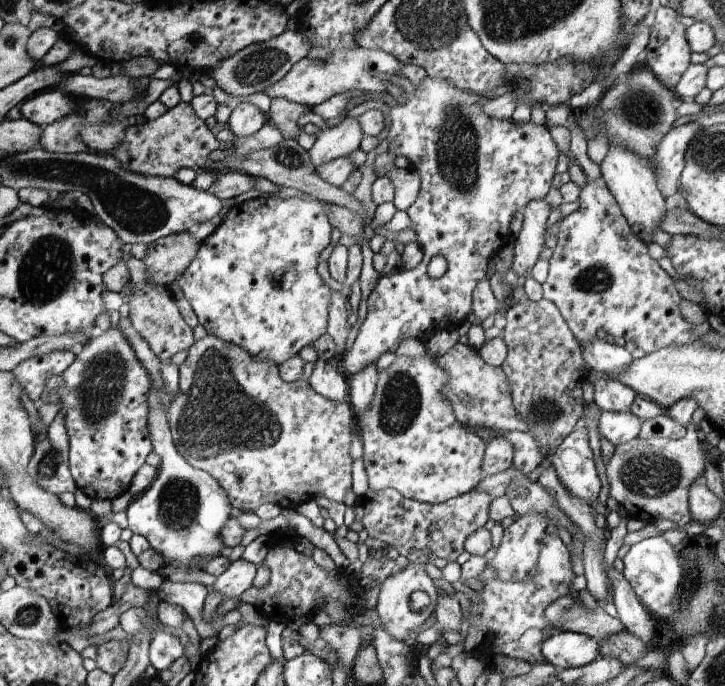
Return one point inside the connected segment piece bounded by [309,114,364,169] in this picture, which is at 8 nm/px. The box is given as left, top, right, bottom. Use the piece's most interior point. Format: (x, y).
(342, 139)

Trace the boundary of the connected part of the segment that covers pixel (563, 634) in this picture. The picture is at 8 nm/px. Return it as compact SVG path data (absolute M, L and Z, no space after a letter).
M562 630L549 636L542 643L545 660L558 670L578 668L593 663L598 658L600 644L593 637L570 630Z

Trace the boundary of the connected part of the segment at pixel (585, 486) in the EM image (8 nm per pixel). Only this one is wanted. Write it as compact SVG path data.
M584 430L572 432L552 454L552 464L562 486L587 505L598 500L602 482L598 476L588 435Z

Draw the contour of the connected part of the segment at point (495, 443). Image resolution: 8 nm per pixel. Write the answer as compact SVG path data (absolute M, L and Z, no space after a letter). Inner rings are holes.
M505 433L496 434L496 437L485 446L482 472L487 478L493 478L498 473L509 472L513 467L514 446L504 436Z

